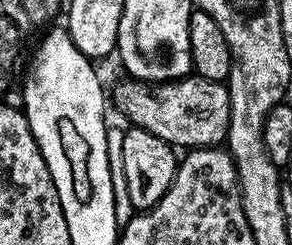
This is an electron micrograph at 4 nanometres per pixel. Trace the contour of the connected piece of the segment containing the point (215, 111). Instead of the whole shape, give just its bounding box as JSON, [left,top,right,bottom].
[111,74,229,150]

